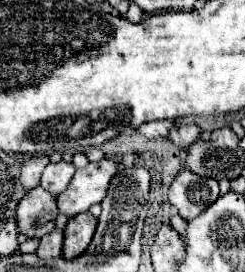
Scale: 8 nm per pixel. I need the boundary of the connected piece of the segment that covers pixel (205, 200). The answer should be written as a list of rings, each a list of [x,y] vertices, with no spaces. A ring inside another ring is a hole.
[[[182,169],[168,191],[170,203],[178,209],[178,215],[186,221],[194,219],[210,203],[218,199],[218,181],[210,177],[194,175],[190,169]]]

